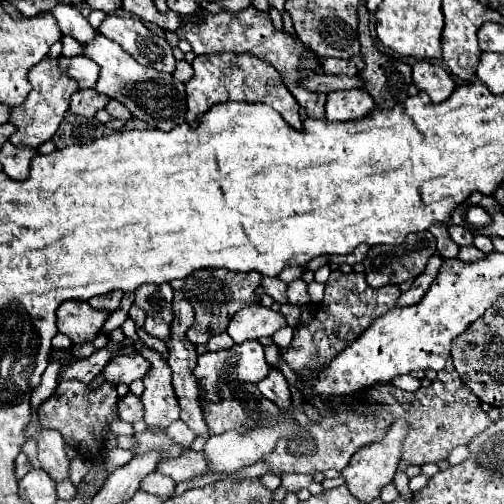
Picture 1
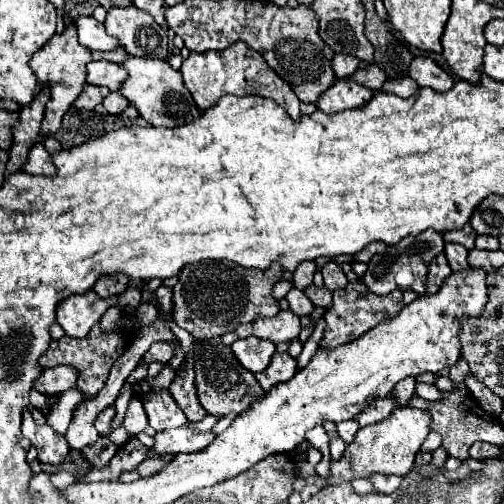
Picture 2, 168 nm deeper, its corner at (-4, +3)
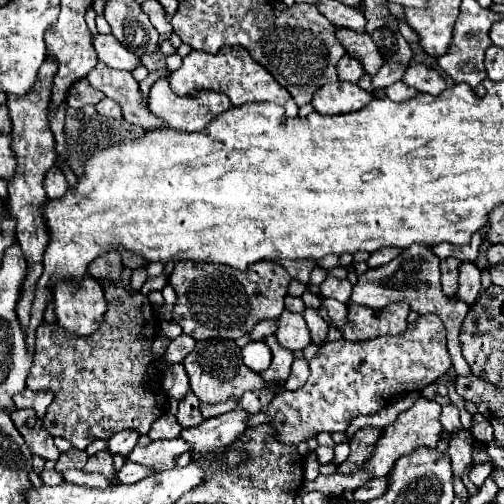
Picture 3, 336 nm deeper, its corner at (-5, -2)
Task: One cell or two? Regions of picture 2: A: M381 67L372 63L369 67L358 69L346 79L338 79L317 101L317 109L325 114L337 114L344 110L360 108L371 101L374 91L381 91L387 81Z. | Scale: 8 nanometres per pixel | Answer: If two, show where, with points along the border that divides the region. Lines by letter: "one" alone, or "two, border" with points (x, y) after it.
A: two, border (346, 79), (360, 83), (373, 91)

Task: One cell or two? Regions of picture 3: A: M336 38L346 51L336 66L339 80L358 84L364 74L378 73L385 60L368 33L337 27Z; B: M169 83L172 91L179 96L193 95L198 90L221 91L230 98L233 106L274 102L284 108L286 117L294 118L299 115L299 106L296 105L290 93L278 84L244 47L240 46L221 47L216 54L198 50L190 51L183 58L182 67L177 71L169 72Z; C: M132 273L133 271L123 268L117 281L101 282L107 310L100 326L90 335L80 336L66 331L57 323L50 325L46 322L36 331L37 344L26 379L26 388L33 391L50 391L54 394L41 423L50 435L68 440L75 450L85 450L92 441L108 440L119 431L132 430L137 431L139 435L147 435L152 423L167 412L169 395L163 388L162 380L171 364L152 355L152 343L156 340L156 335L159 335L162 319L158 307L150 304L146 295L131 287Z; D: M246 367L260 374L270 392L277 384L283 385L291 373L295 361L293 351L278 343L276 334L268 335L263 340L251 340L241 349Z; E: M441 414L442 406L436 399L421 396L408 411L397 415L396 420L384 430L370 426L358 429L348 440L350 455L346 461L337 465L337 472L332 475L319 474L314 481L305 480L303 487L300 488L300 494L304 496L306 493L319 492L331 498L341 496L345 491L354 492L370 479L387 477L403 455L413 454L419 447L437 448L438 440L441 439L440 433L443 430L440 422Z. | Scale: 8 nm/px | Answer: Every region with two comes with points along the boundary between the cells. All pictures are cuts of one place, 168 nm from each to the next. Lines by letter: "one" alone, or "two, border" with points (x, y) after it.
A: two, border (346, 54), (353, 56), (361, 64), (365, 73)
B: one
C: one
D: two, border (263, 339), (270, 349), (270, 362), (259, 373)
E: two, border (382, 430), (370, 456), (357, 470), (349, 474), (342, 471), (337, 472)

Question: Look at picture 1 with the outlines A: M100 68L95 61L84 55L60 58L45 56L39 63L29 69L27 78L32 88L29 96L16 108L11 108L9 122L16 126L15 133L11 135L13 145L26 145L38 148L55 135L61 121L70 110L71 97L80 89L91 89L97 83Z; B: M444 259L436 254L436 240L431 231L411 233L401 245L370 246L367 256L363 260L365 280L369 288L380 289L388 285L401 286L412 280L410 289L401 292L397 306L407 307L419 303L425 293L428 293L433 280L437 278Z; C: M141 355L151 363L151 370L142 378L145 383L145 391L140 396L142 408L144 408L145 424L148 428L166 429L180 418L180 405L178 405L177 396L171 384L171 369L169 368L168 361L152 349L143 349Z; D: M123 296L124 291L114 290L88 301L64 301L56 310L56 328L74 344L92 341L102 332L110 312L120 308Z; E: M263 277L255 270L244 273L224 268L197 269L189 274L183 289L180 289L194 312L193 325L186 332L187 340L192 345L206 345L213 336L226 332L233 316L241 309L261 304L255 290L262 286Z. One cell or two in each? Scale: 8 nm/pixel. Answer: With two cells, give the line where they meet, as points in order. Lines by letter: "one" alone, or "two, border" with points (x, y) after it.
A: two, border (59, 58), (59, 65), (80, 88)
B: two, border (436, 254), (433, 254), (428, 259), (422, 271), (412, 280)
C: one
D: two, border (88, 301), (94, 308), (106, 309), (109, 312)
E: one

